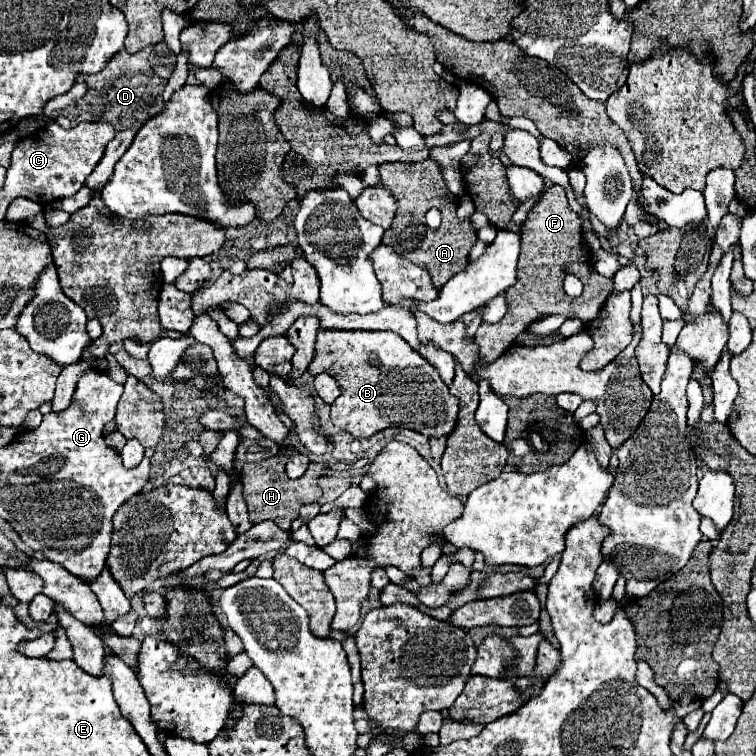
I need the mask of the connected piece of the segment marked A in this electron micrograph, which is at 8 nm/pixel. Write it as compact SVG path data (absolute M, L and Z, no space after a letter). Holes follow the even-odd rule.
M420 161L420 163L382 163L380 171L380 185L390 189L396 197L398 211L390 229L384 233L382 243L390 245L400 257L412 261L414 265L426 269L432 277L434 289L440 289L448 279L456 273L466 269L468 265L468 249L476 239L476 233L470 229L470 221L456 219L456 203L454 197L440 175L440 169L434 161ZM430 207L438 207L442 211L442 225L432 231L424 223L424 215Z

